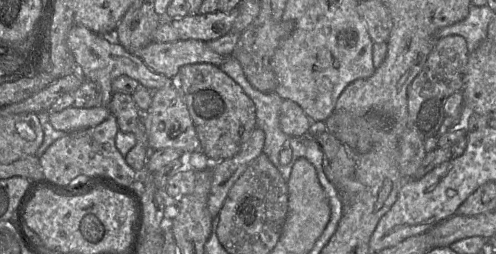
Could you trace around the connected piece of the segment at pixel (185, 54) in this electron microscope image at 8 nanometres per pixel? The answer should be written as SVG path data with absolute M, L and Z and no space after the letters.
M177 40L174 42L158 43L151 42L137 53L131 53L141 58L154 72L175 80L181 67L188 64L210 63L220 67L228 56L222 56L210 49L206 42L201 40Z

